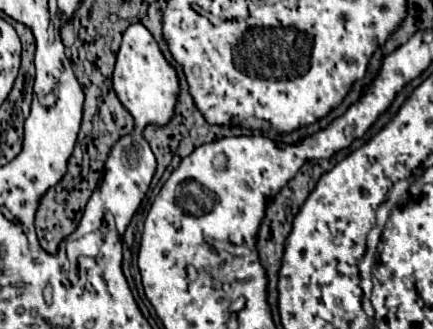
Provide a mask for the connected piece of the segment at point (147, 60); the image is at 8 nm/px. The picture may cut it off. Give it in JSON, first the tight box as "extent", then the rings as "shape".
{"extent":[113,23,179,131],"shape":[[[141,23],[131,25],[123,35],[123,43],[117,53],[117,73],[113,73],[113,89],[121,105],[133,113],[134,122],[141,131],[149,124],[165,127],[175,115],[175,105],[179,99],[179,75],[163,57],[159,43]]]}

